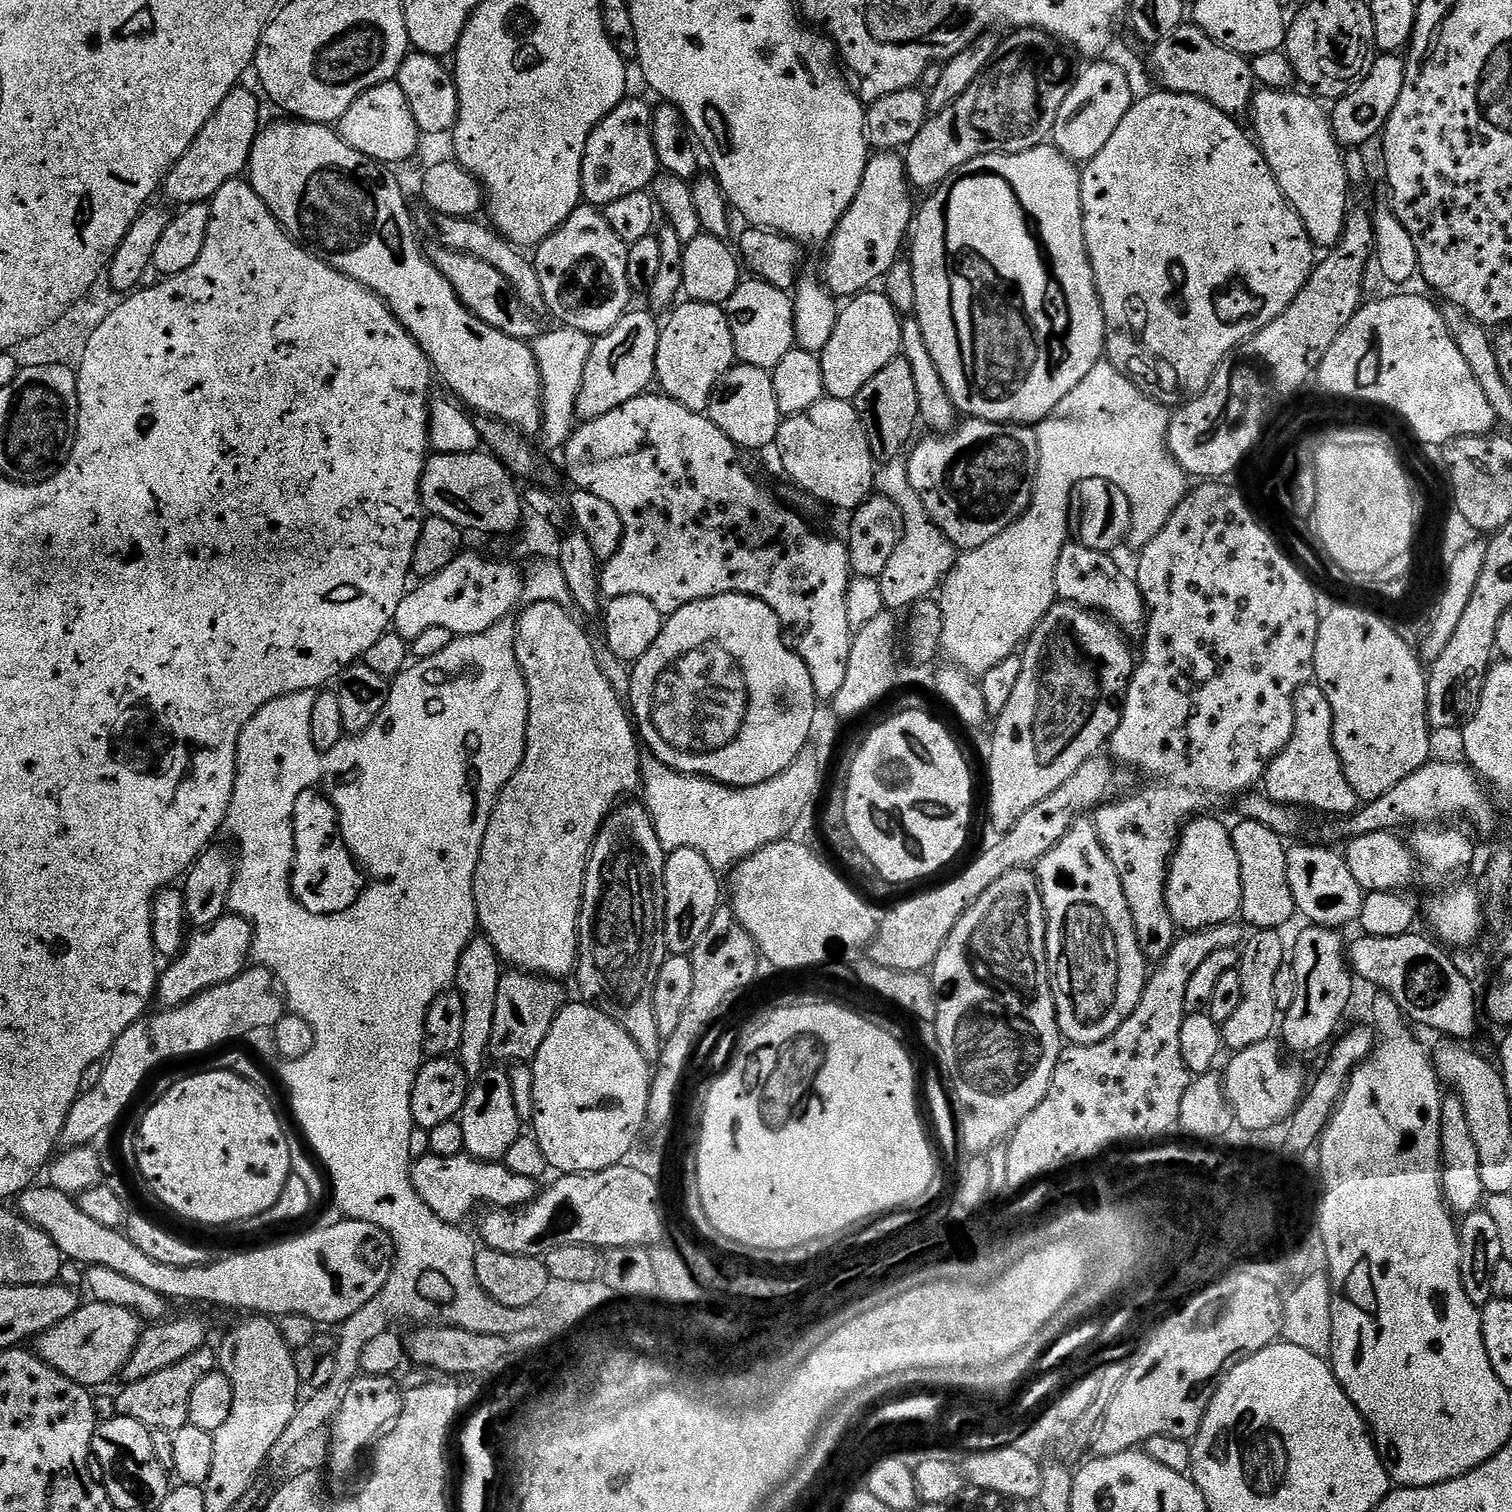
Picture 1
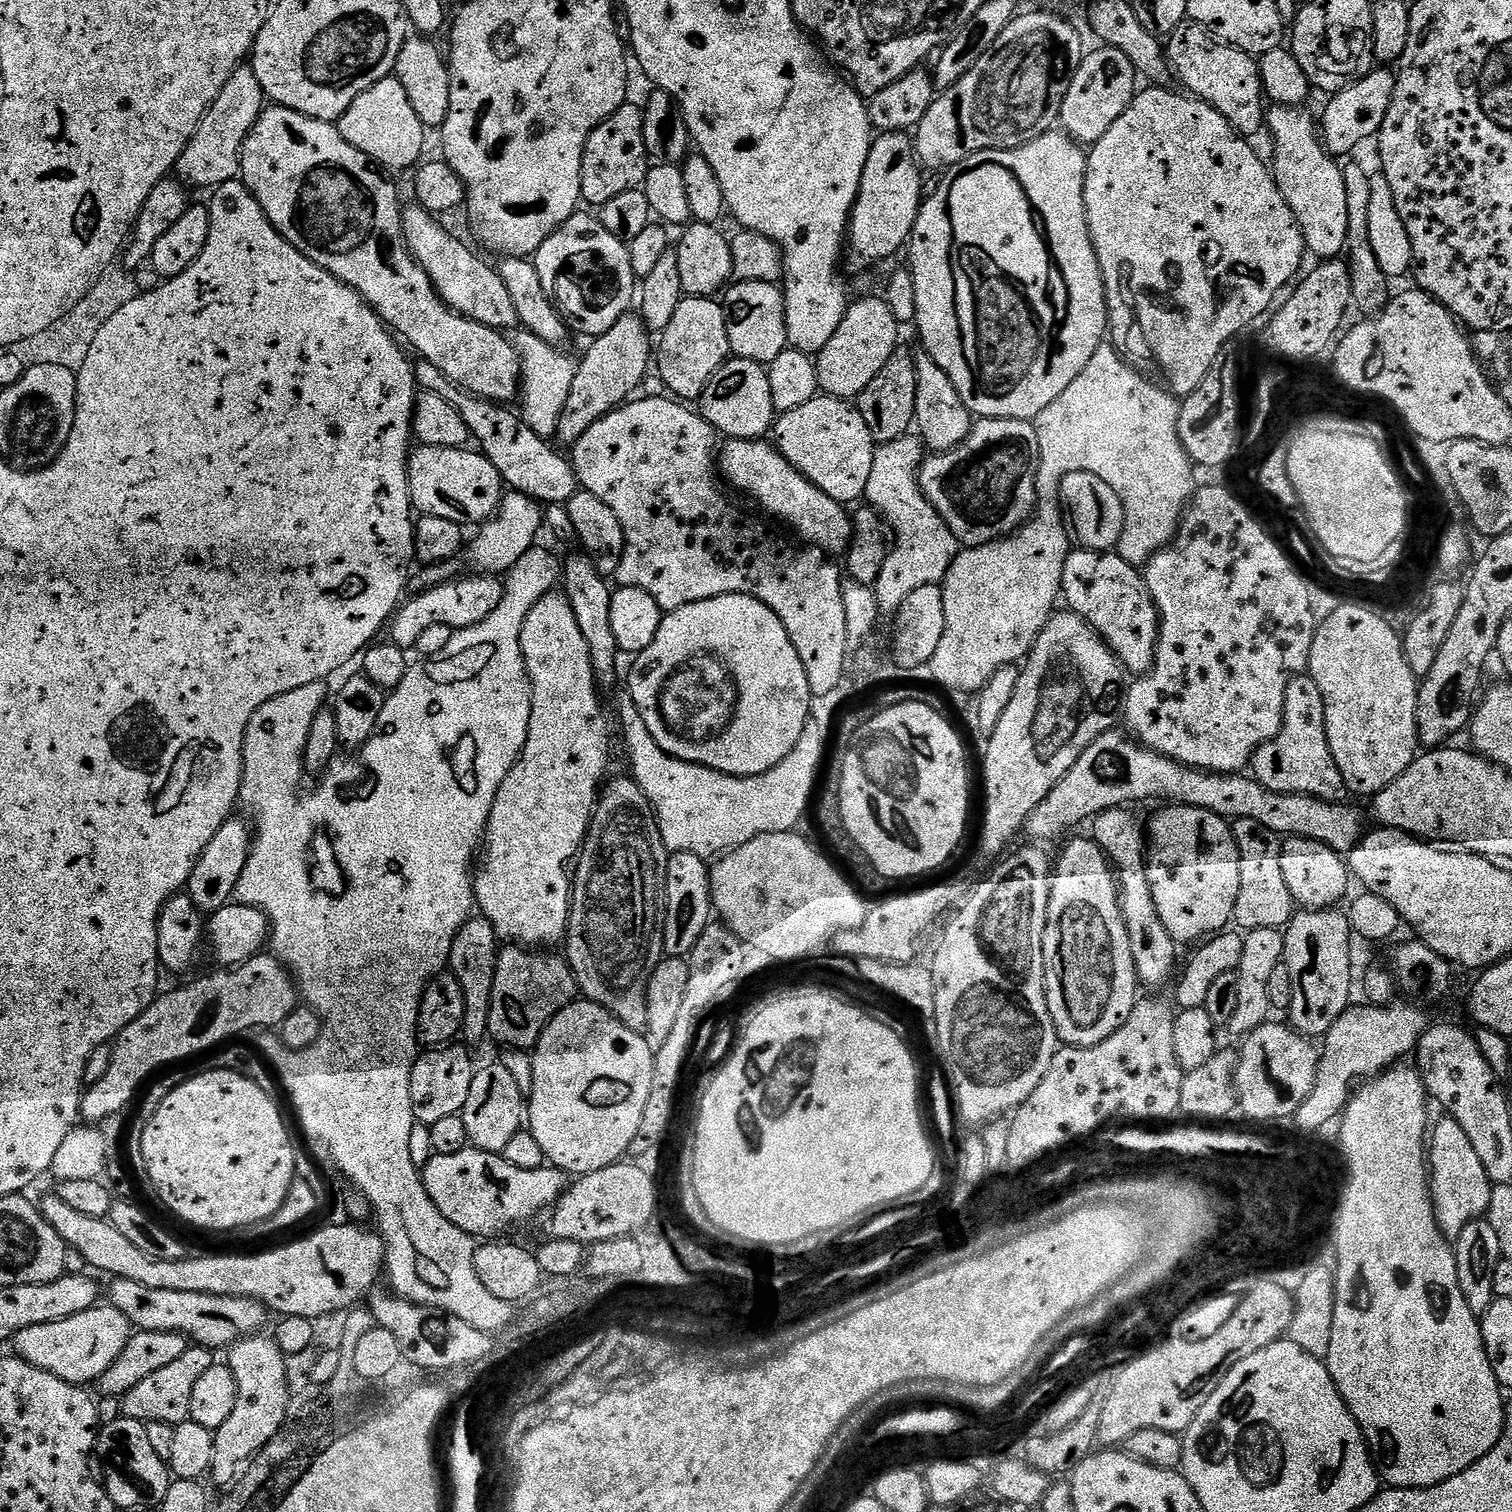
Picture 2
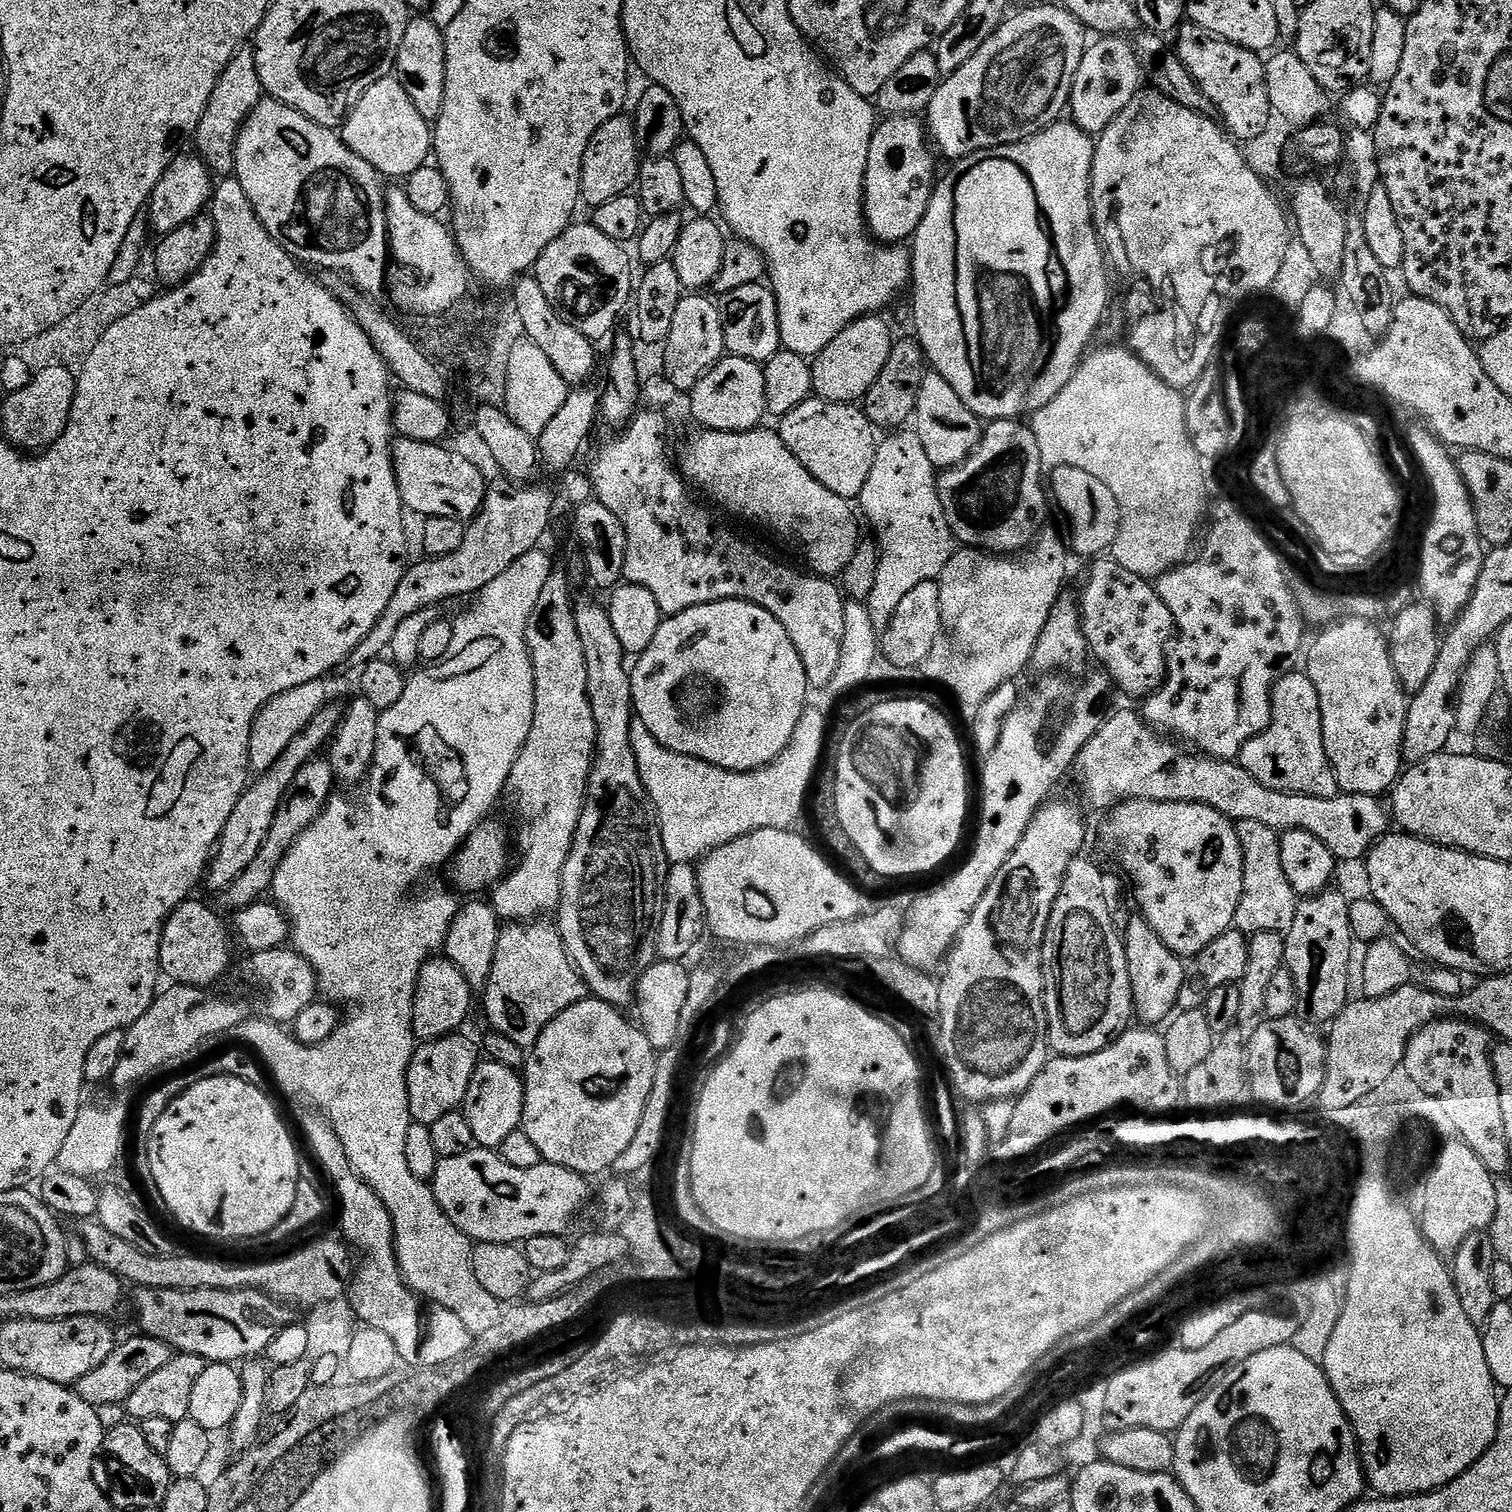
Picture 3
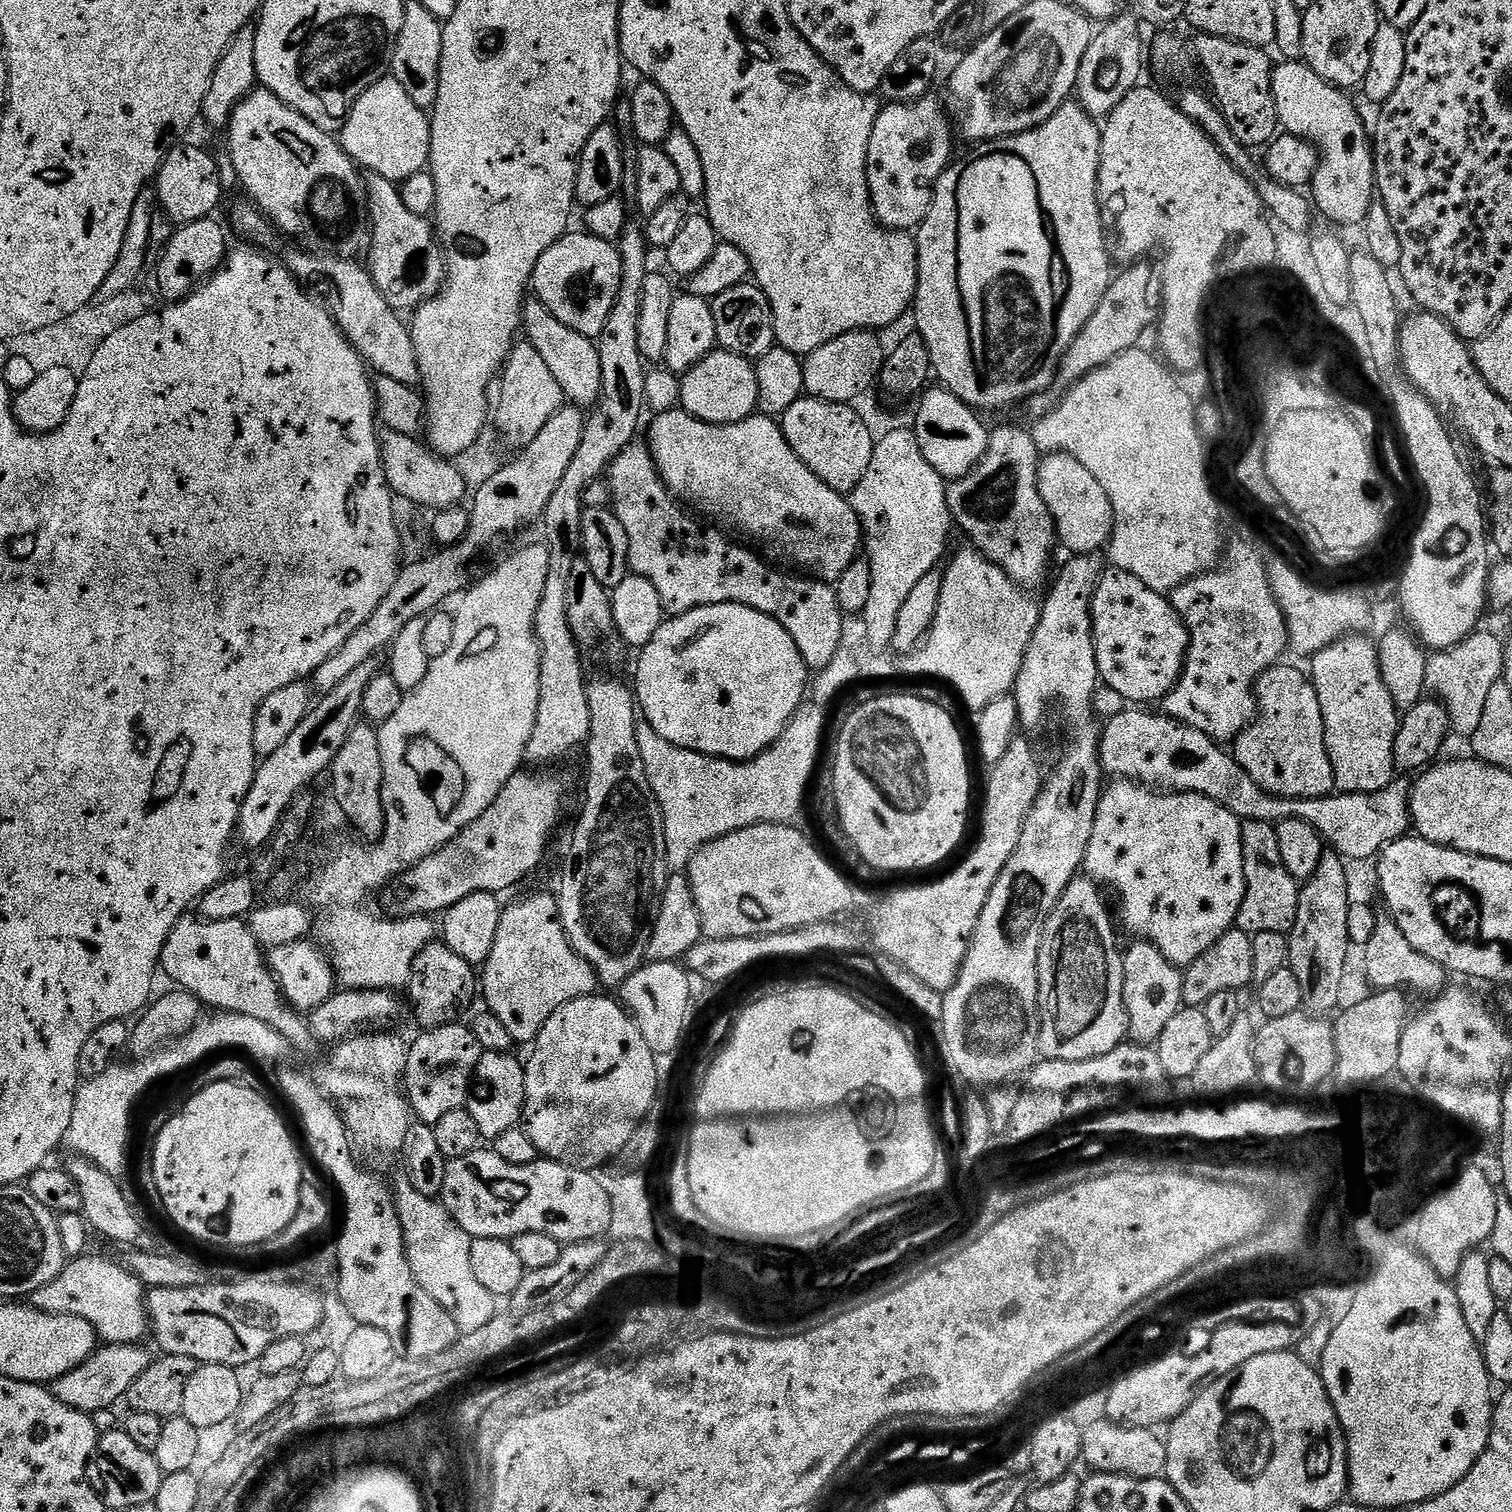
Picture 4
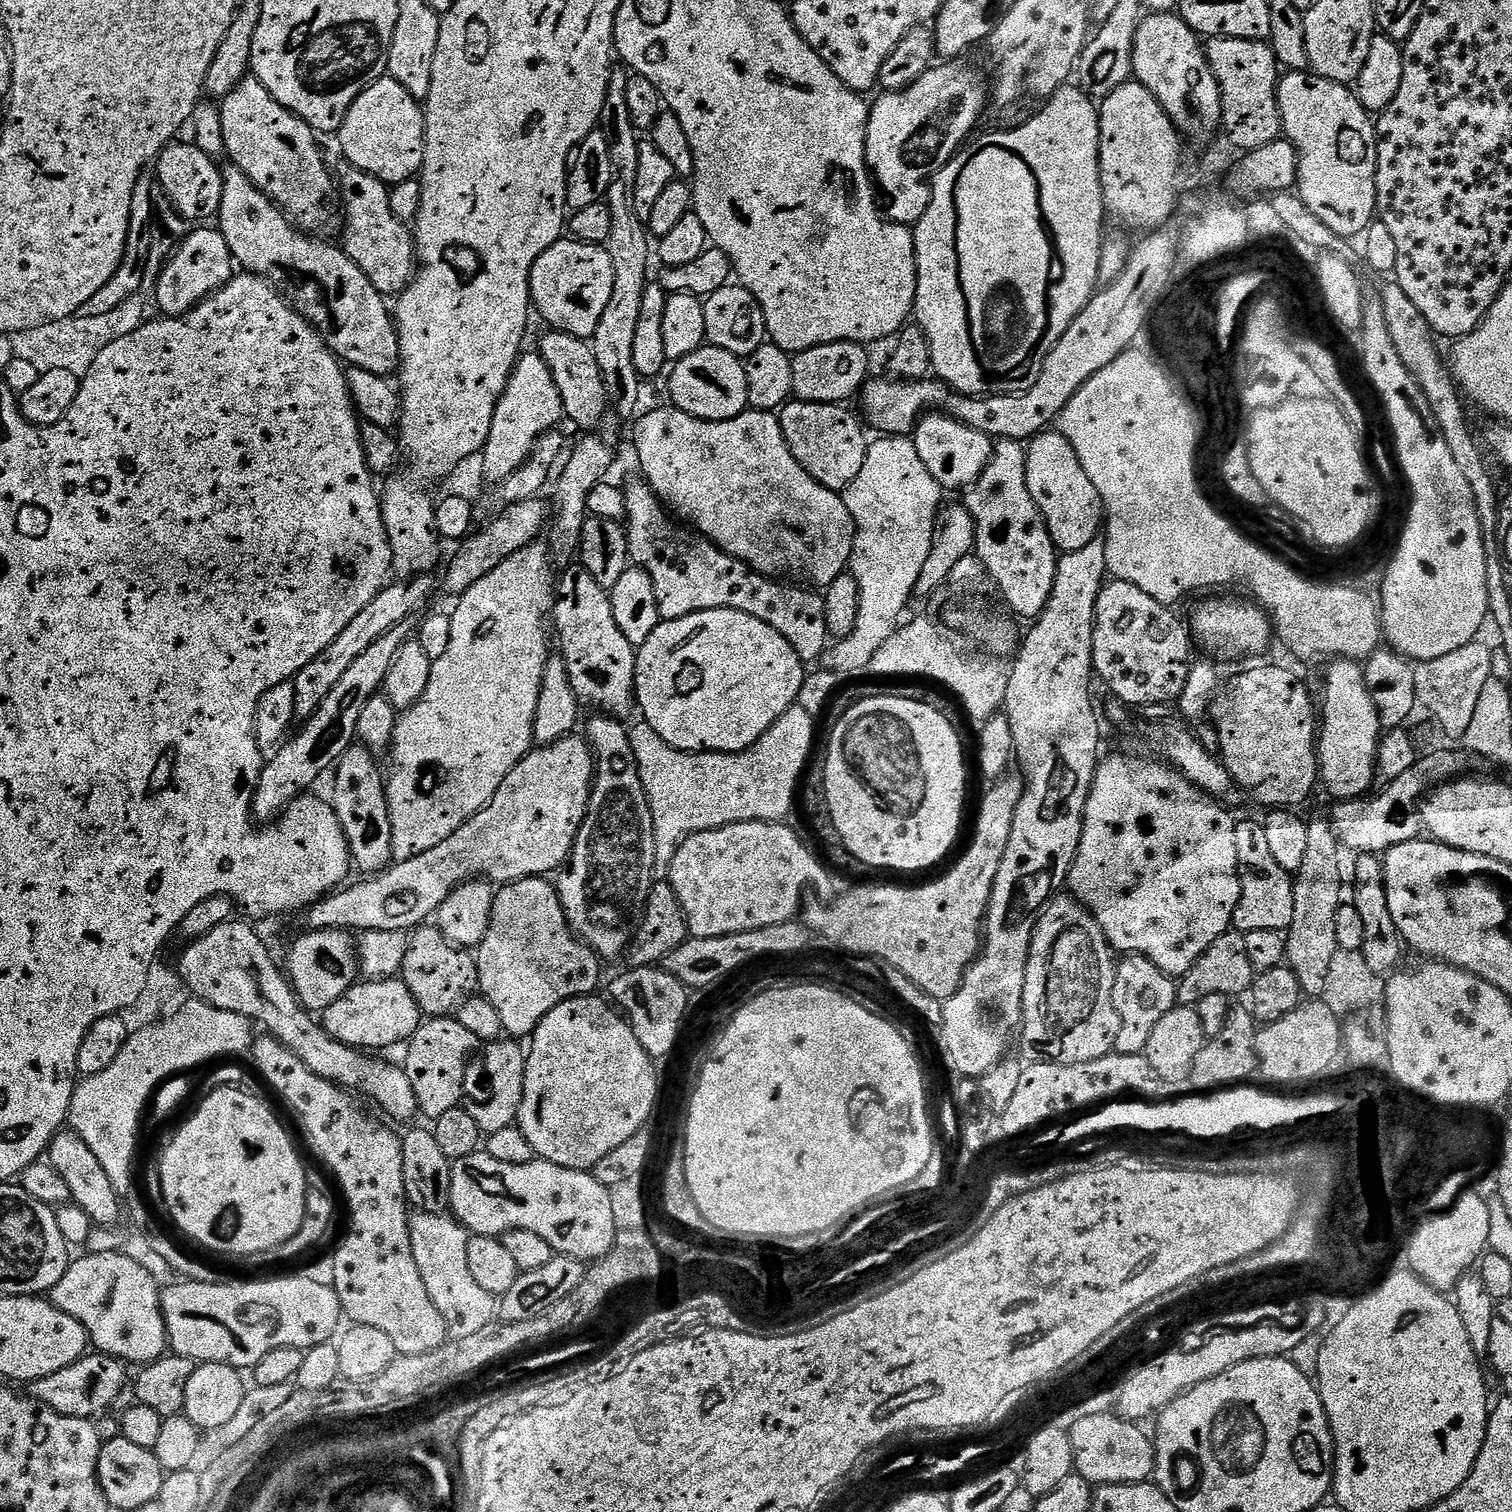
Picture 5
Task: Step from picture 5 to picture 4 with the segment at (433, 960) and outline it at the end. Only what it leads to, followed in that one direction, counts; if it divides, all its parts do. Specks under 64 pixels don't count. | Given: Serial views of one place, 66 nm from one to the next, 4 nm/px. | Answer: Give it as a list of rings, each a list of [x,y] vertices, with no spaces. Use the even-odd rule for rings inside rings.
[[[433,942],[424,947],[414,958],[412,973],[408,979],[406,995],[412,999],[412,1012],[421,1025],[427,1030],[457,1023],[460,1016],[472,1004],[472,999],[478,996],[477,969],[464,958],[458,958],[454,950],[450,950],[442,942]]]

